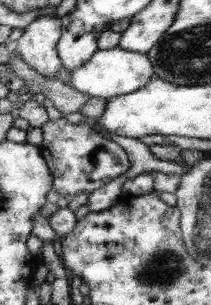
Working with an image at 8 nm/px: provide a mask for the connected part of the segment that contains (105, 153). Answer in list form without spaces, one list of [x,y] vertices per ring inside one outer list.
[[[63,116],[58,120],[46,121],[40,130],[44,141],[39,150],[53,177],[53,188],[68,203],[80,192],[92,193],[130,170],[130,158],[124,149],[86,123],[71,123]]]

